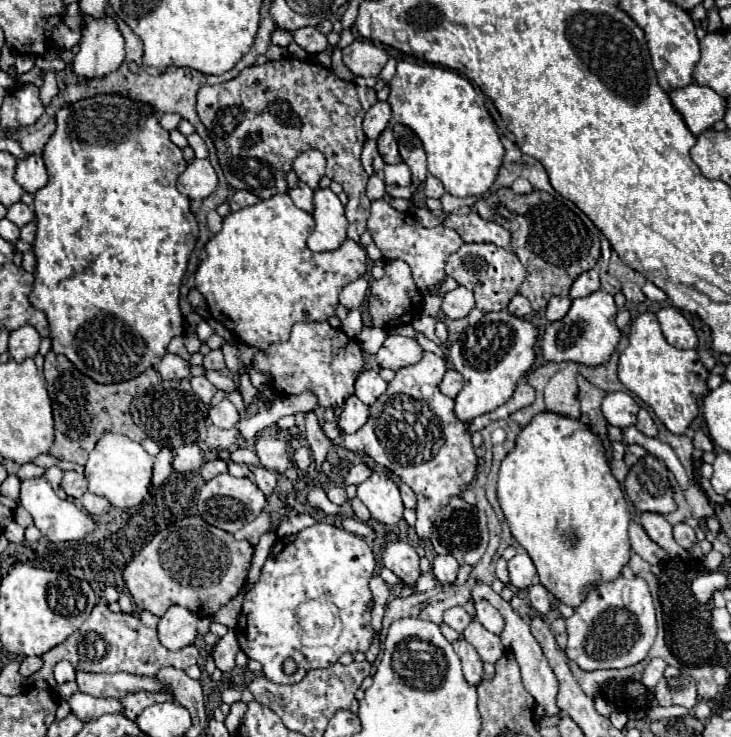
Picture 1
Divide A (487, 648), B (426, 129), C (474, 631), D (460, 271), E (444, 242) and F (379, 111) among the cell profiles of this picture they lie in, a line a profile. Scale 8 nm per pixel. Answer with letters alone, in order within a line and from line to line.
A C
B
D
E
F

